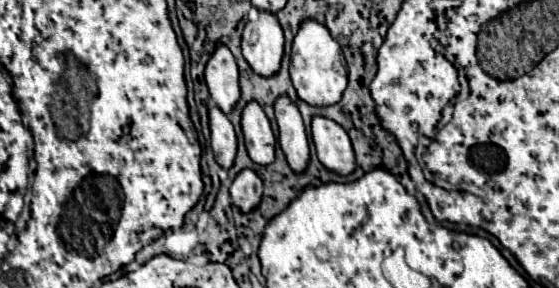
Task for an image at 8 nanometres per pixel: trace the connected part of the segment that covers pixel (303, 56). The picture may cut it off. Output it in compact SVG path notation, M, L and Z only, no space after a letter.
M309 17L299 23L299 31L295 33L291 45L289 73L297 95L309 105L333 105L341 101L341 95L347 87L347 61L339 43L331 37L329 29L317 19Z

